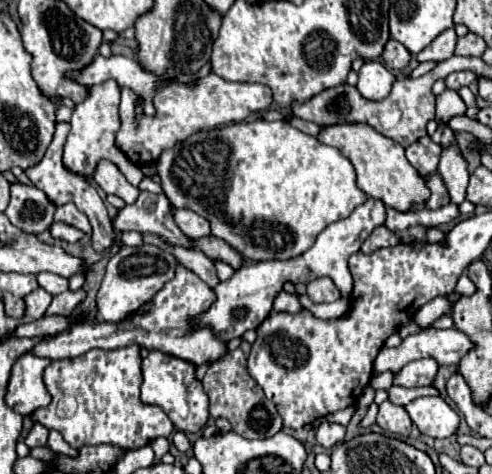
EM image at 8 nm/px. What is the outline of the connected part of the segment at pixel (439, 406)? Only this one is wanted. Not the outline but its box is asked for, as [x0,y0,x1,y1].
[404,396,458,438]

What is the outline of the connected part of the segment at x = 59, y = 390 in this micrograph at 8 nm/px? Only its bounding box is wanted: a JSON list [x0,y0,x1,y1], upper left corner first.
[30,344,174,450]

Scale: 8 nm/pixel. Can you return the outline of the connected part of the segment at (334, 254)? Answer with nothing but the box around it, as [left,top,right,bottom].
[194,200,386,342]

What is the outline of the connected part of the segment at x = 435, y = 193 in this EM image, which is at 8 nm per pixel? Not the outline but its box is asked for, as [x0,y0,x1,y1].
[424,172,450,210]

